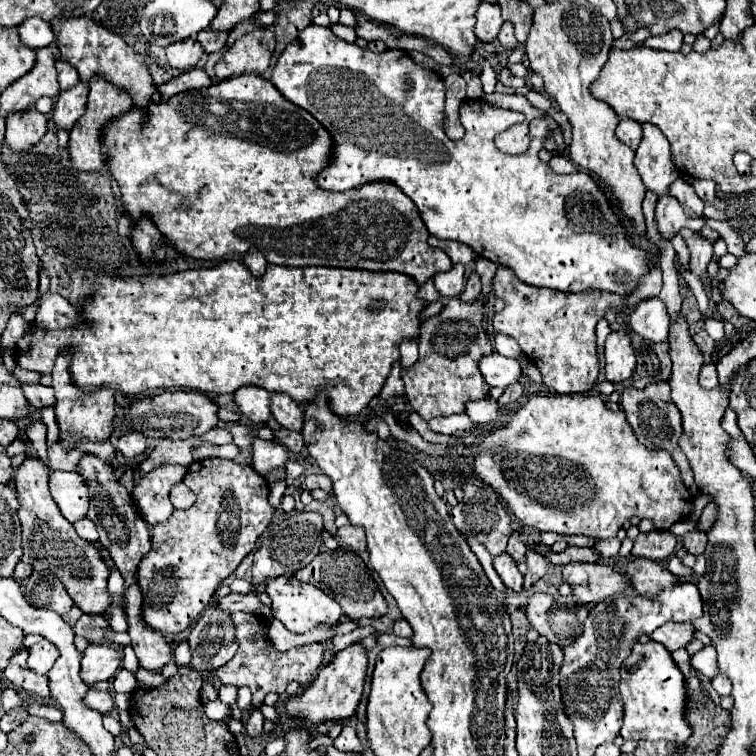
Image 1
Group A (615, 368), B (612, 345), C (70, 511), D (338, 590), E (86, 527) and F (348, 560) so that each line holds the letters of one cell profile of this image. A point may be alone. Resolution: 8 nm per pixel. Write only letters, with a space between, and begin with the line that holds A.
A B
C
D F
E

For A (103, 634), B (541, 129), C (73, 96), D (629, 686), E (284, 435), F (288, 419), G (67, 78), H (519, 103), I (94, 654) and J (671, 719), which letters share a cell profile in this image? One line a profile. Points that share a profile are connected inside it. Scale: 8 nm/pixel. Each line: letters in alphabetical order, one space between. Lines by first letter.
A
B
C
D J
E
F
G
H
I

